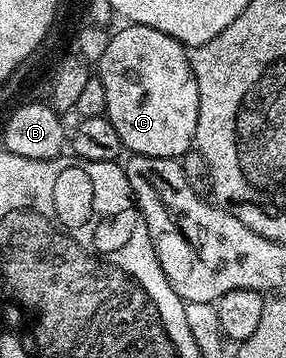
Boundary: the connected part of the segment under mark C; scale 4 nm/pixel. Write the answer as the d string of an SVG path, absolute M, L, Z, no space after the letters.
M133 24L123 27L123 30L115 29L111 33L108 48L104 48L104 56L100 56L96 63L96 76L104 84L105 117L109 118L130 154L181 159L194 146L196 120L200 112L200 96L187 47L156 28Z

